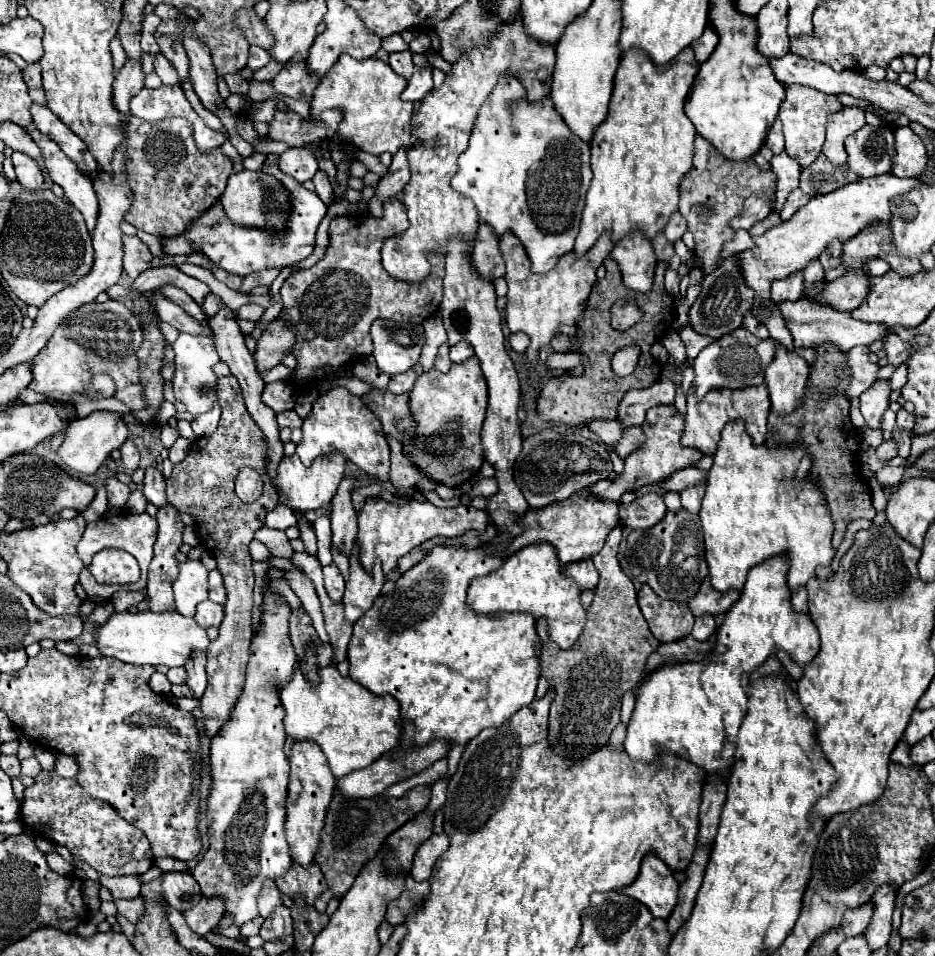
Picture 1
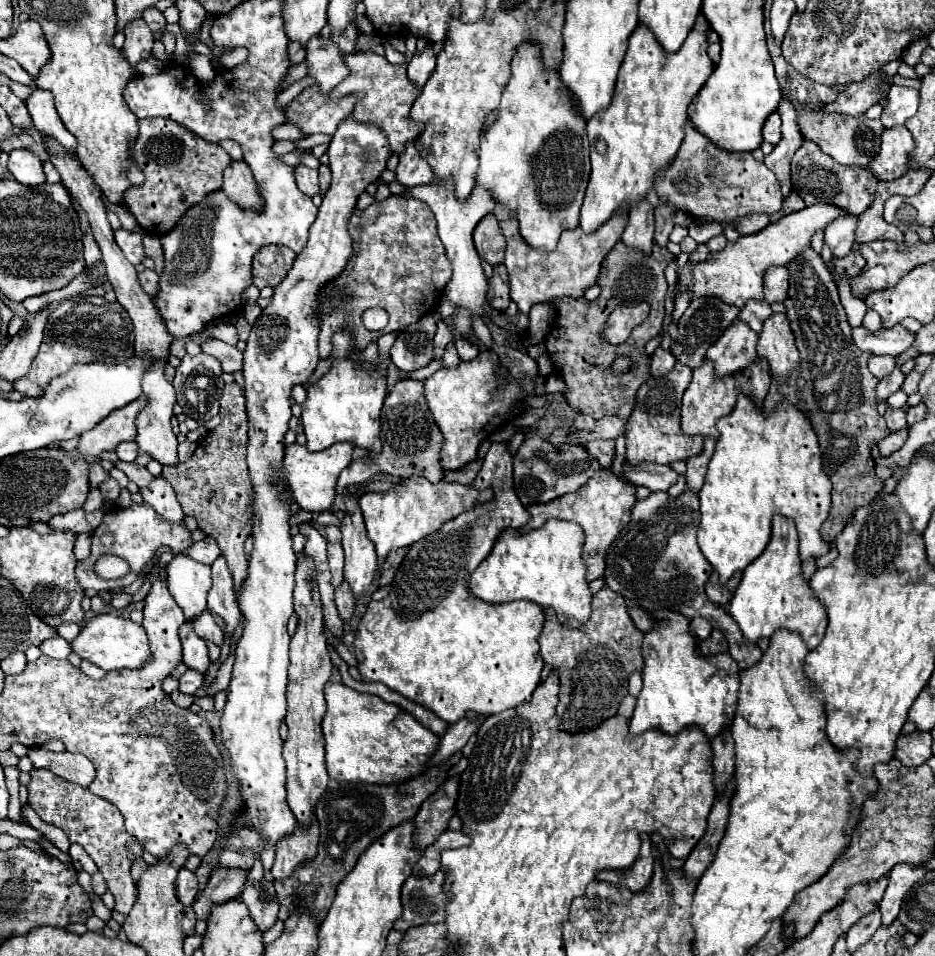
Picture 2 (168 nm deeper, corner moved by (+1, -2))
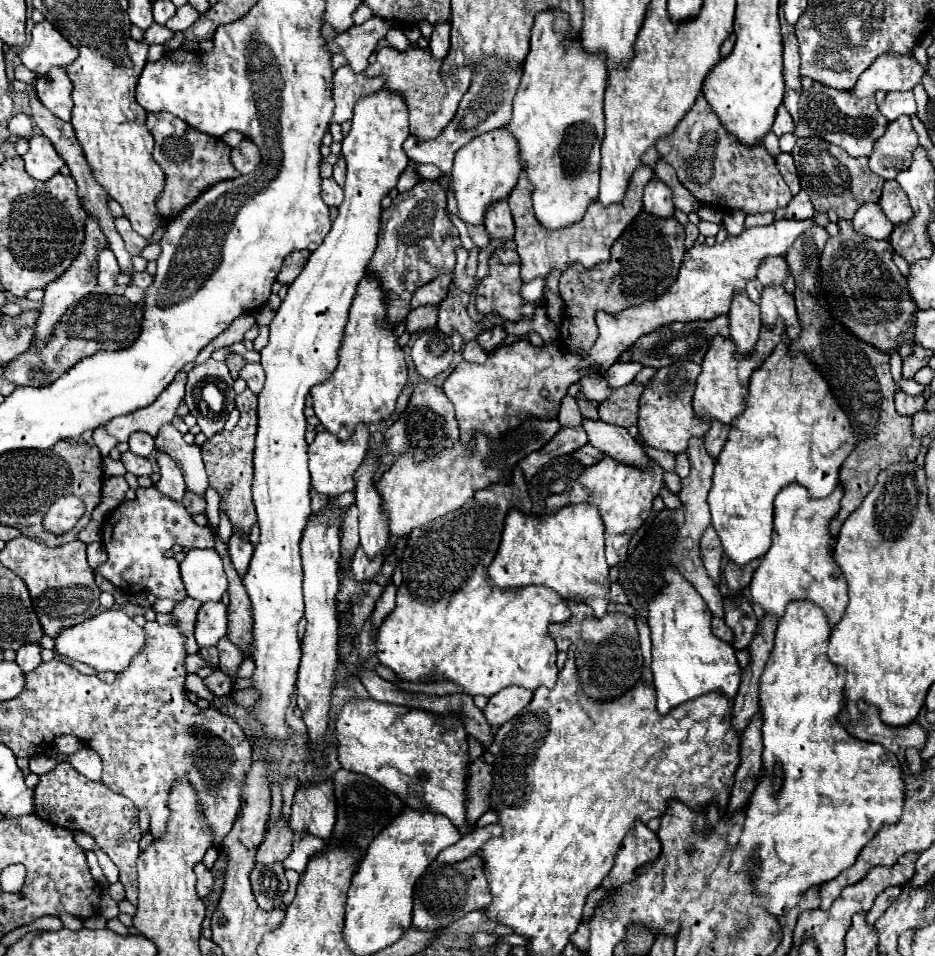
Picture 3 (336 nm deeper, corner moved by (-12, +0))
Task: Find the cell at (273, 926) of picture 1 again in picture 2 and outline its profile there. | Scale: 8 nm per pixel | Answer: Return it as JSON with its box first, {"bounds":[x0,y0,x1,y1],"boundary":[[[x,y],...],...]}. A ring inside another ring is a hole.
{"bounds":[241,880,279,932],"boundary":[[[261,880],[255,886],[247,886],[241,894],[241,900],[247,904],[251,918],[255,920],[261,932],[269,930],[277,922],[279,902],[277,902],[277,894],[271,882]]]}

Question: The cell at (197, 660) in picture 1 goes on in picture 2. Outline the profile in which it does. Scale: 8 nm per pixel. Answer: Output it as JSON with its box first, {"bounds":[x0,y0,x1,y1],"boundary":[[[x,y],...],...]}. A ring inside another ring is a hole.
{"bounds":[179,620,211,674],"boundary":[[[187,620],[179,628],[179,638],[181,638],[181,644],[183,644],[183,664],[187,668],[193,668],[193,670],[205,674],[207,668],[209,668],[209,664],[211,664],[211,658],[209,658],[207,646],[205,646],[205,640],[199,638],[193,632],[191,620]]]}

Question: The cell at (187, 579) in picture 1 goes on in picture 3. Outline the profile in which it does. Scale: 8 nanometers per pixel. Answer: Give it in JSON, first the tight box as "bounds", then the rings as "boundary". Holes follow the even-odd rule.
{"bounds":[180,548,228,602],"boundary":[[[214,548],[188,550],[180,564],[180,572],[188,596],[200,602],[218,602],[228,588],[222,558]]]}

